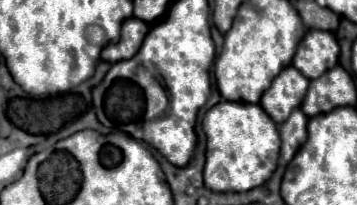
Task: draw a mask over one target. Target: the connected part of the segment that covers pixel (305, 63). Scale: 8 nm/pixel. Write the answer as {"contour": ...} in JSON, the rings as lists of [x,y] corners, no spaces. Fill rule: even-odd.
{"contour":[[[308,31],[298,45],[292,65],[308,79],[316,79],[338,63],[338,43],[330,31]]]}

